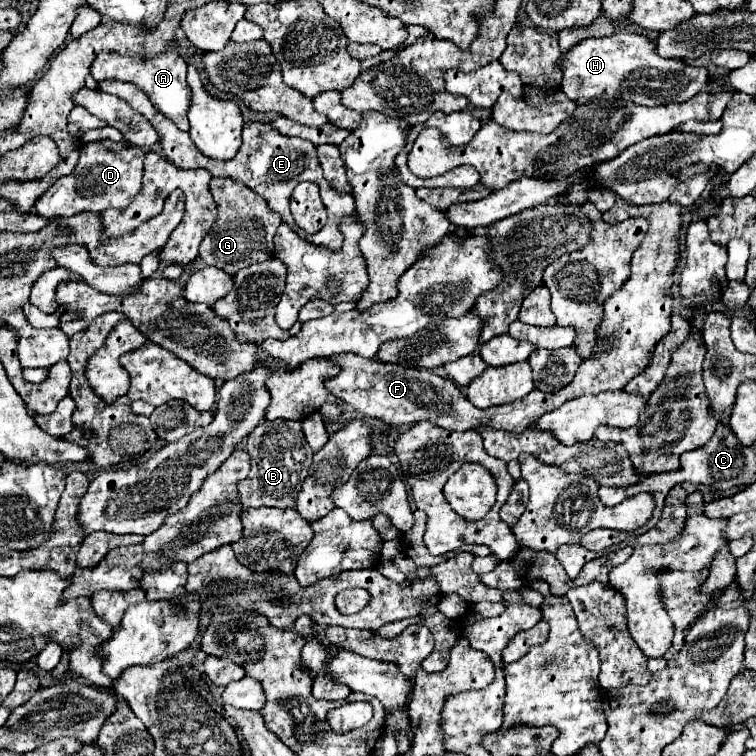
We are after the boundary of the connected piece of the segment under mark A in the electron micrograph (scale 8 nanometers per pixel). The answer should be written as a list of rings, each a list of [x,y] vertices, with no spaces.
[[[167,49],[155,57],[151,57],[151,55],[149,57],[139,57],[139,55],[127,57],[127,55],[115,53],[115,51],[101,51],[91,65],[91,75],[95,77],[95,81],[117,79],[117,81],[129,81],[129,83],[137,85],[139,89],[143,89],[149,95],[155,109],[159,109],[165,117],[169,117],[181,131],[189,131],[187,111],[189,111],[189,103],[191,103],[191,91],[185,81],[187,63],[175,51]]]

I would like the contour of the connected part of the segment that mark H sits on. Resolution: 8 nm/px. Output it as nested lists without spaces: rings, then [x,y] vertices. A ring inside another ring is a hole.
[[[619,31],[611,37],[583,39],[561,55],[563,69],[561,91],[577,103],[591,99],[621,97],[635,105],[655,107],[663,103],[683,103],[697,95],[707,85],[707,69],[691,67],[683,61],[663,59],[655,53],[655,43],[643,35]]]

